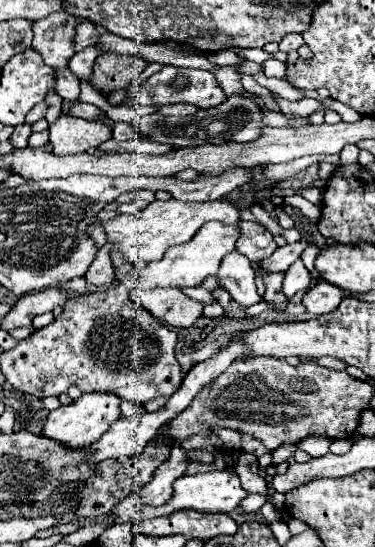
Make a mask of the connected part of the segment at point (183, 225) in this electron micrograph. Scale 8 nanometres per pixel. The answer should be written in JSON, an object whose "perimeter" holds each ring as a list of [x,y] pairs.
{"perimeter":[[[175,198],[161,202],[155,200],[151,202],[145,210],[127,216],[119,214],[113,220],[101,222],[105,234],[107,234],[107,244],[111,244],[111,252],[119,252],[125,262],[135,264],[135,262],[153,262],[159,260],[169,246],[179,246],[189,242],[197,230],[209,222],[209,220],[219,220],[219,222],[237,222],[239,220],[239,208],[231,200],[217,200],[217,202],[179,202]]]}

